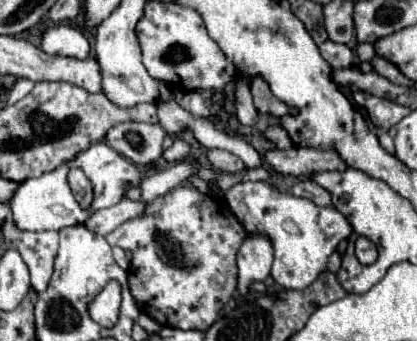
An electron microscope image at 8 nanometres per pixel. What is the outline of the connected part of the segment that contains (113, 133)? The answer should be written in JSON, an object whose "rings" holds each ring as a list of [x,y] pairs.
{"rings":[[[120,122],[108,130],[106,142],[124,158],[140,166],[152,166],[162,154],[164,134],[160,124]]]}

